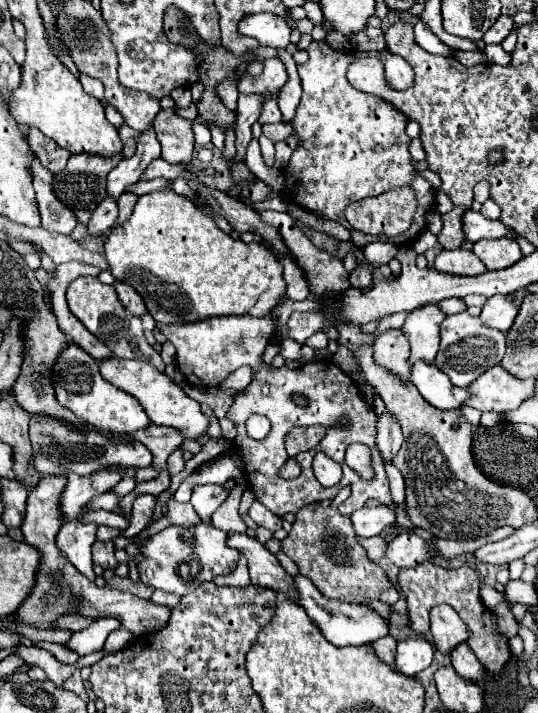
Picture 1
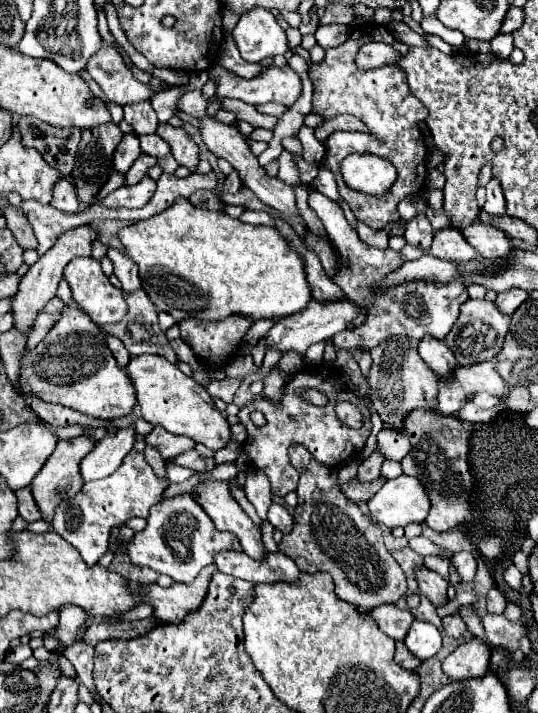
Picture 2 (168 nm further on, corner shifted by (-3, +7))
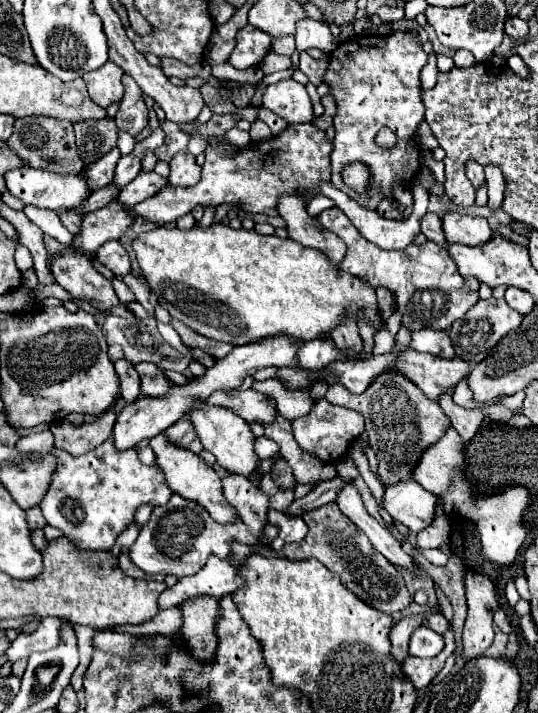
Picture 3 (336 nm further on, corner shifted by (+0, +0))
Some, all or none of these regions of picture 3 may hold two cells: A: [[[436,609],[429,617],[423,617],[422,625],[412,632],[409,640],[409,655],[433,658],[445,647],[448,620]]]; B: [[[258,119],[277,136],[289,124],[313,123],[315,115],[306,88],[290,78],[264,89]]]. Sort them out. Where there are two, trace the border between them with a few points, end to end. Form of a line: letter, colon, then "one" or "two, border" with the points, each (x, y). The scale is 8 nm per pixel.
A: two, border (422, 625), (426, 625), (445, 636)
B: two, border (260, 106), (271, 110), (288, 122)

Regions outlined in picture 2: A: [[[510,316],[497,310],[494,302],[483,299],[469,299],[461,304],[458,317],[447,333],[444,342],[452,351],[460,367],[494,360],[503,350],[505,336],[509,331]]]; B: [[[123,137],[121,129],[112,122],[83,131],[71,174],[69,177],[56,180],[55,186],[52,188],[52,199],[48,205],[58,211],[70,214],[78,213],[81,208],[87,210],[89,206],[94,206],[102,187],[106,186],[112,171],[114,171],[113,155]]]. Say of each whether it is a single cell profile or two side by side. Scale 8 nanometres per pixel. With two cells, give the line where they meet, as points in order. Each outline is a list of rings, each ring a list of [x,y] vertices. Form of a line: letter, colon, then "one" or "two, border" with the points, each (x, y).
A: one
B: two, border (69, 177), (74, 187), (75, 198), (81, 207)

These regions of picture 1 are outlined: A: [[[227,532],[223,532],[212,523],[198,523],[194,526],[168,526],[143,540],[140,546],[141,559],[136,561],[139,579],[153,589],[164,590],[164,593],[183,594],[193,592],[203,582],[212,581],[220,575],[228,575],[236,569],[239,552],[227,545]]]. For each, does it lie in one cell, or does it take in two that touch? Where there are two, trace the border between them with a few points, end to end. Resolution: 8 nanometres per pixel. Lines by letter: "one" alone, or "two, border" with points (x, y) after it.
A: one

